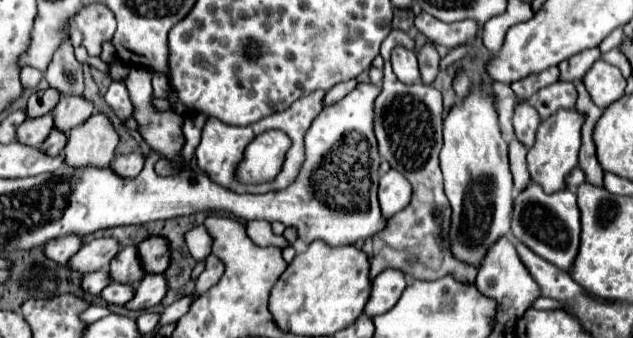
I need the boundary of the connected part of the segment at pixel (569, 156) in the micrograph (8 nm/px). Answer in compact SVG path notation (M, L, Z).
M575 107L559 109L557 113L553 113L551 117L541 121L535 143L527 153L527 165L529 165L531 179L535 183L541 183L541 187L545 187L545 191L559 191L561 187L565 187L567 173L577 165L583 123L585 123L585 115L581 111L577 111Z

